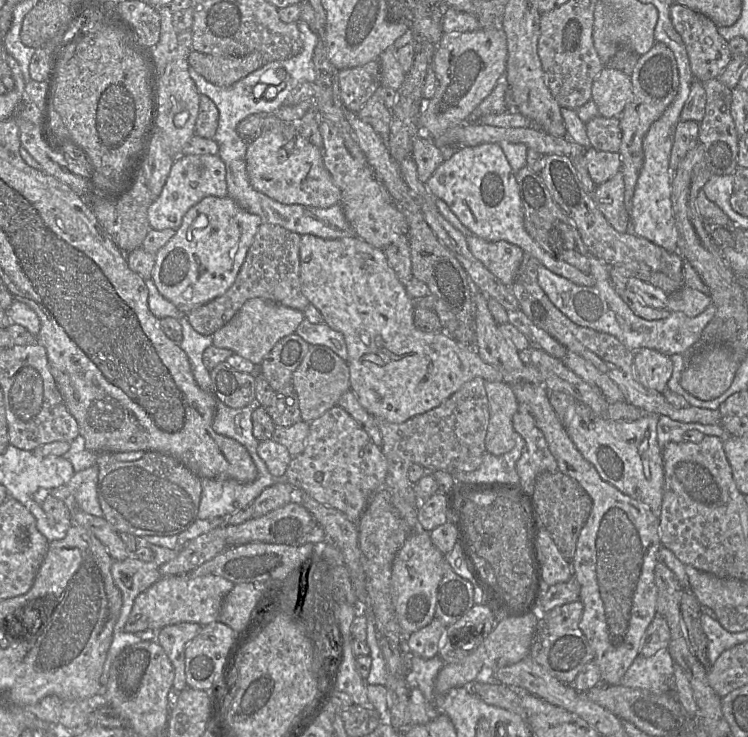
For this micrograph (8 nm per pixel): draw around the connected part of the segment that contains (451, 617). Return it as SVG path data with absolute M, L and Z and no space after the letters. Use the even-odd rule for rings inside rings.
M444 557L435 617L449 627L462 618L474 605L474 590L471 583L454 573Z

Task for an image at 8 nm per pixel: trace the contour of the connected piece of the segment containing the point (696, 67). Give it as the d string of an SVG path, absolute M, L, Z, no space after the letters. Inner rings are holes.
M677 3L670 7L670 18L680 35L688 55L694 80L701 83L719 77L732 59L728 42L718 34L717 26L706 16Z

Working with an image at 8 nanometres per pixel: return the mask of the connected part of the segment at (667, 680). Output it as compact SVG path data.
M664 648L648 658L638 655L619 684L655 694L671 693L673 672L674 661L669 651Z

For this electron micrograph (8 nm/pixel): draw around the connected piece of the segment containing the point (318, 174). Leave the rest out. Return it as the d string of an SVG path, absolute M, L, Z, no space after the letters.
M297 123L286 124L281 130L260 131L249 140L246 171L255 190L279 203L315 208L340 203L340 190L324 166L322 150L297 132Z

